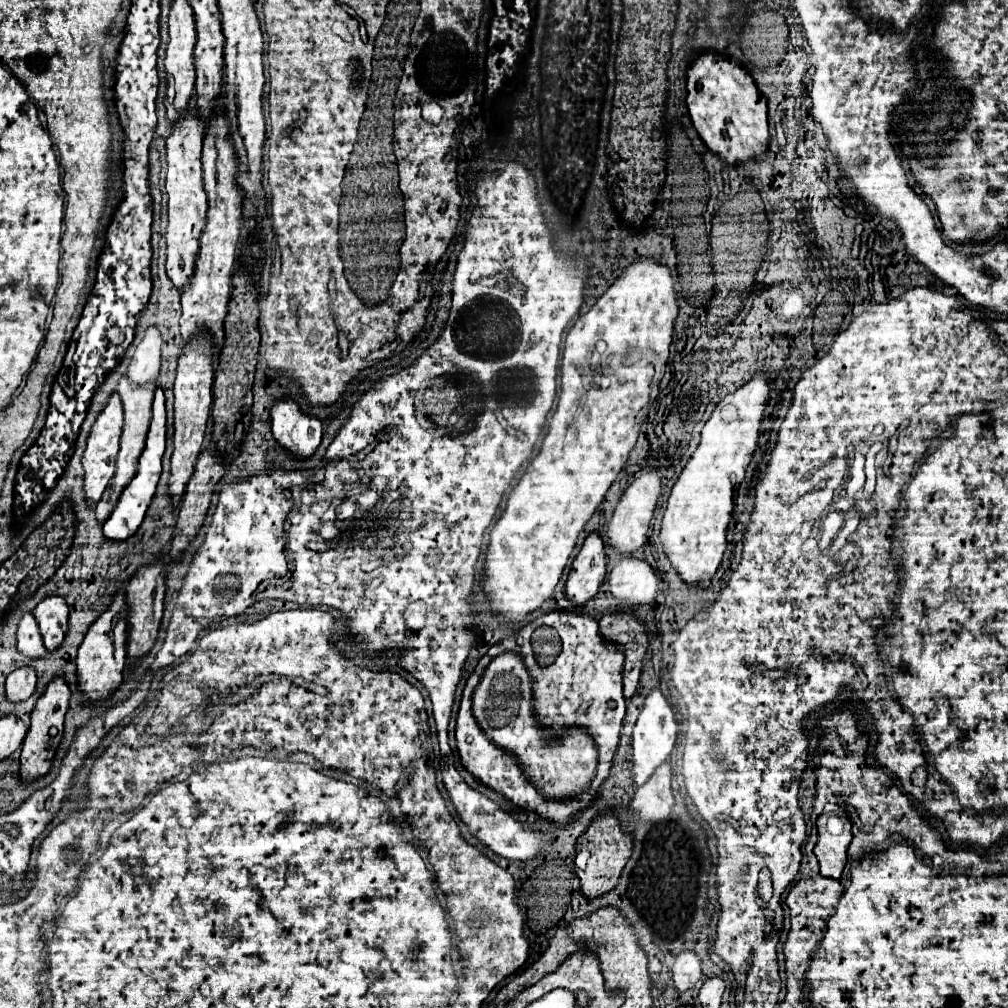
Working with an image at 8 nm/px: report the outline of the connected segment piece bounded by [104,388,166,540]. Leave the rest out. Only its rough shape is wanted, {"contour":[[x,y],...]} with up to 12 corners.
{"contour":[[156,390],[138,472],[104,522],[106,538],[132,536],[162,472],[166,408]]}

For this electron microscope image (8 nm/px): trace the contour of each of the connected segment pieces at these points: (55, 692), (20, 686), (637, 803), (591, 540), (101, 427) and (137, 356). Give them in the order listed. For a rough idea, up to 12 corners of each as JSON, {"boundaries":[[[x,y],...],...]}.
{"boundaries":[[[56,676],[32,710],[20,752],[26,782],[50,770],[72,692]],[[18,666],[6,678],[6,694],[22,702],[36,688],[32,666]],[[660,764],[636,788],[630,808],[646,822],[668,820],[672,766]],[[600,534],[586,536],[566,580],[574,606],[586,604],[606,578]],[[116,392],[104,404],[82,456],[88,502],[114,474],[122,434]],[[146,328],[128,376],[136,384],[158,378],[160,332]]]}

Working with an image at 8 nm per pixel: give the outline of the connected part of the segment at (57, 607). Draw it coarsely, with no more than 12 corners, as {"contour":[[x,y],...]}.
{"contour":[[46,596],[32,610],[44,646],[54,650],[66,634],[68,606]]}

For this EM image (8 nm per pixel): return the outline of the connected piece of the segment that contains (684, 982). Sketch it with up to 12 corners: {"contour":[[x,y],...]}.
{"contour":[[692,950],[676,956],[672,980],[678,992],[702,976],[700,956]]}

